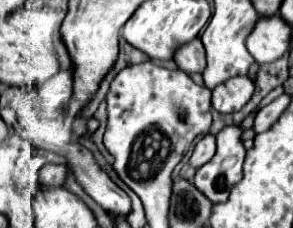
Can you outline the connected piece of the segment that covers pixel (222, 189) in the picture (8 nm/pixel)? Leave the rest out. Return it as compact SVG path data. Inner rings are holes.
M226 126L218 136L218 150L214 158L196 170L194 186L212 202L226 202L232 186L242 176L242 162L246 150L240 142L242 130L238 126Z

